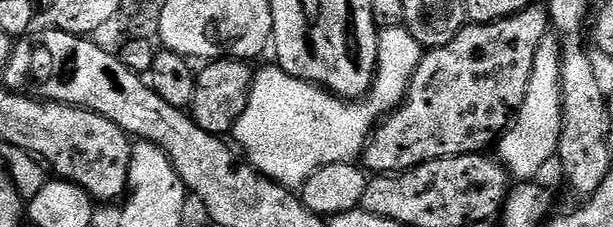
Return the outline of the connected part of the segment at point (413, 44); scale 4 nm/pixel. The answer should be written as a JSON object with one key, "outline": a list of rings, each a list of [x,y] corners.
{"outline":[[[403,25],[381,29],[378,37],[380,43],[376,78],[372,82],[372,89],[359,100],[338,98],[319,85],[290,76],[276,64],[272,64],[269,70],[257,69],[252,80],[252,91],[246,104],[246,112],[242,112],[234,131],[234,138],[240,141],[239,149],[241,151],[244,149],[248,153],[245,154],[247,161],[267,178],[274,179],[279,186],[299,188],[318,168],[335,162],[352,162],[359,159],[382,116],[391,114],[404,101],[410,80],[422,57],[422,47],[418,44],[418,40],[414,40],[414,36]]]}

